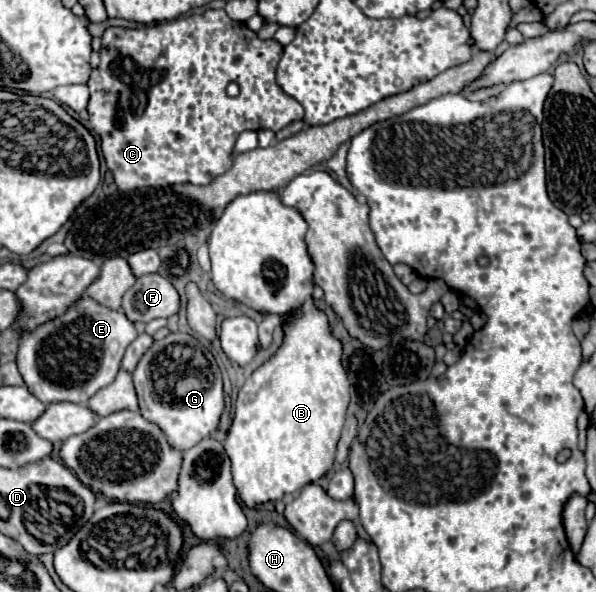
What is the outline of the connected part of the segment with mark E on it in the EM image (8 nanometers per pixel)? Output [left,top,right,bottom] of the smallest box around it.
[16,296,136,404]

